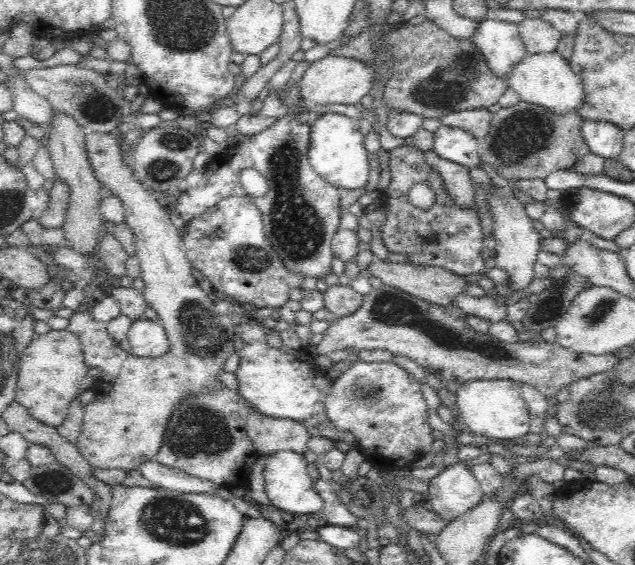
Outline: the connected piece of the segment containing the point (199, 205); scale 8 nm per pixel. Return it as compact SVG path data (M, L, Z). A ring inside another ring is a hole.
M288 83L276 95L289 112L278 117L266 130L245 136L242 141L233 147L226 147L222 153L212 158L205 167L204 178L199 185L189 187L183 192L173 208L184 223L189 223L206 211L214 209L224 198L244 198L239 174L246 168L253 168L264 175L269 184L268 194L252 202L260 211L263 230L273 249L292 272L324 279L331 272L330 261L334 256L331 242L340 226L342 196L338 188L326 182L309 161L313 124L302 122L298 118L309 111L309 106L303 104L300 87Z

